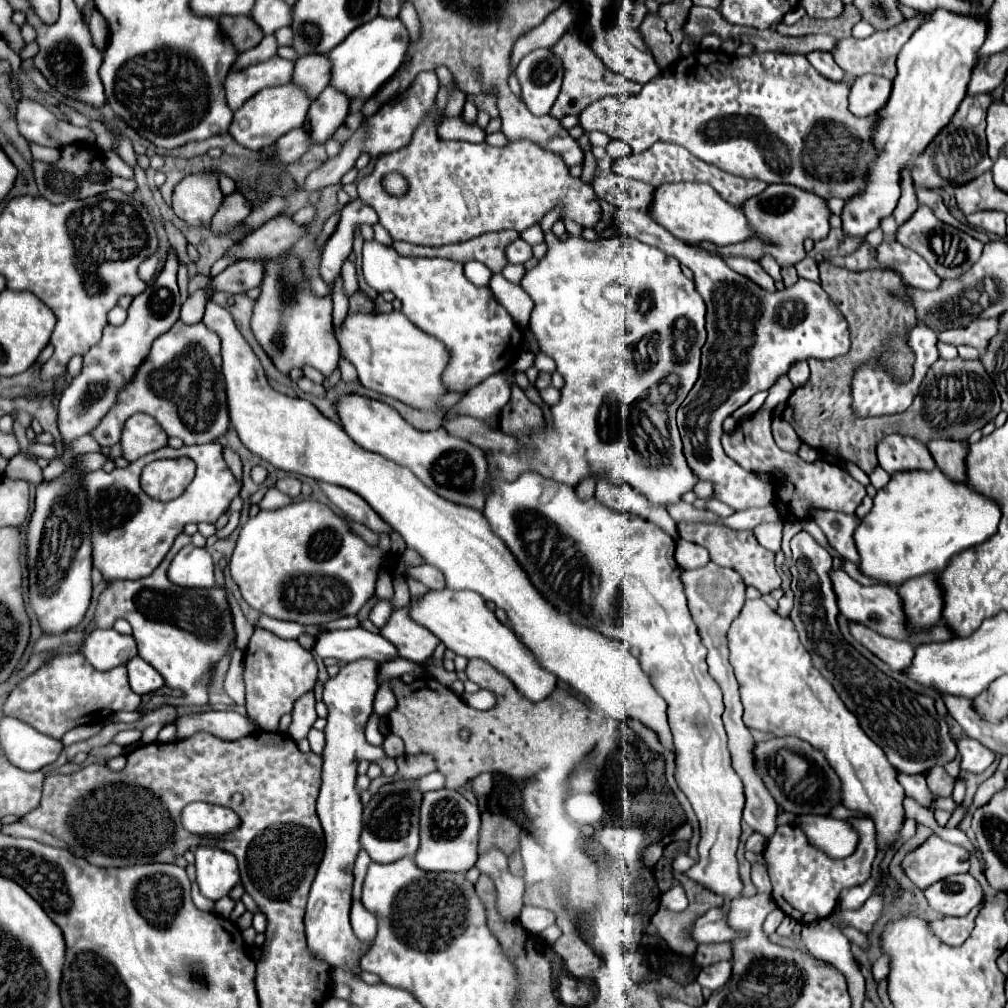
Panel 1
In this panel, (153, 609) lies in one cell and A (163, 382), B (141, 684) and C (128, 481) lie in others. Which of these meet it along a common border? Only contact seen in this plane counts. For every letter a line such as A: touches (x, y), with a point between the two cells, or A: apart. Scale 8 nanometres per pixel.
A: apart
B: touches (153, 668)
C: touches (153, 569)

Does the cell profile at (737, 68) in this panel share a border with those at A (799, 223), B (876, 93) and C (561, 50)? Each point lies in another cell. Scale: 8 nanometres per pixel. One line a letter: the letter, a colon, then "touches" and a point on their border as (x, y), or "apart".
A: touches (798, 187)
B: touches (849, 110)
C: touches (608, 96)

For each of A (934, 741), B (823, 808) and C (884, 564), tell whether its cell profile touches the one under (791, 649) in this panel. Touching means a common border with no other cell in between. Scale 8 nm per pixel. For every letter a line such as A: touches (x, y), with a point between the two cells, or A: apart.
A: touches (839, 696)
B: touches (840, 781)
C: apart

